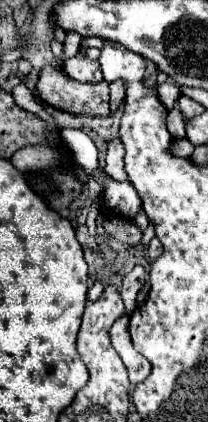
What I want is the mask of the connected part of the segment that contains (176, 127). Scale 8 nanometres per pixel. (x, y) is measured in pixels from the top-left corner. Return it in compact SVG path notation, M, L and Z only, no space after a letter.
M177 108L169 110L167 114L167 130L173 138L185 138L185 120Z

